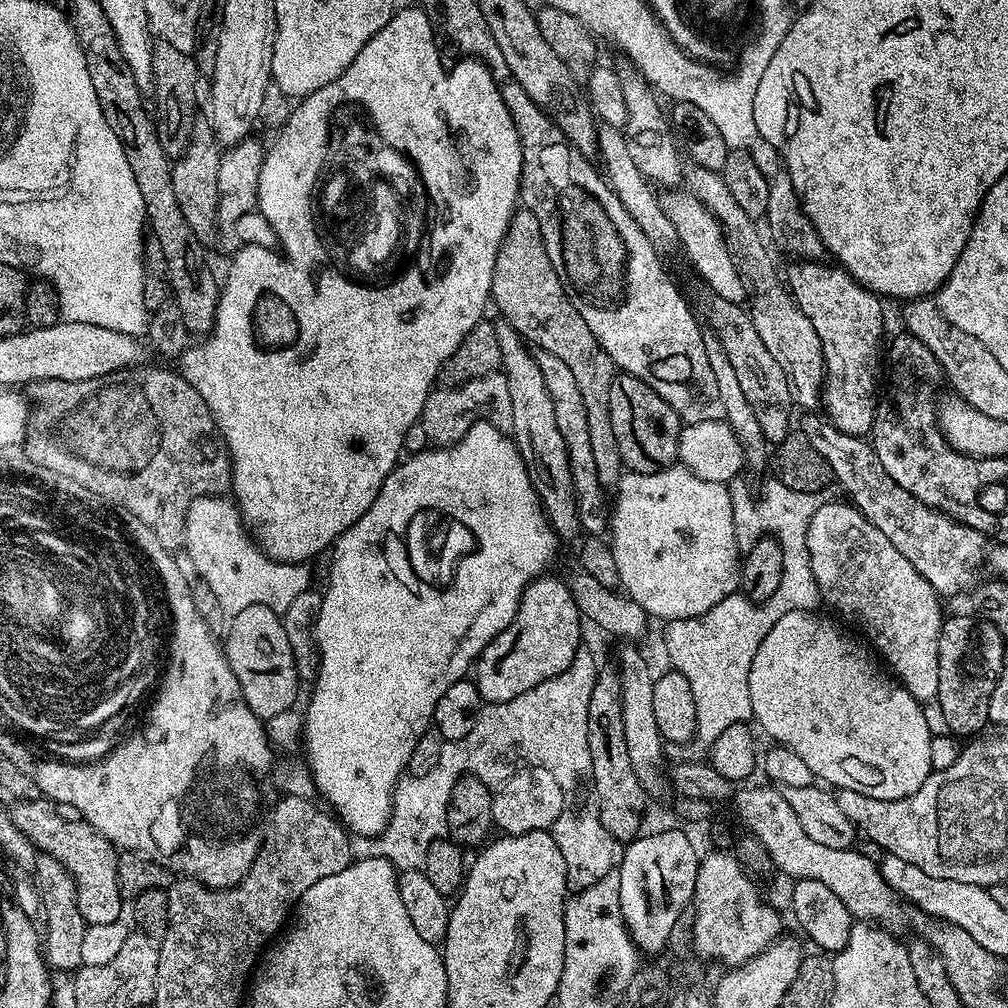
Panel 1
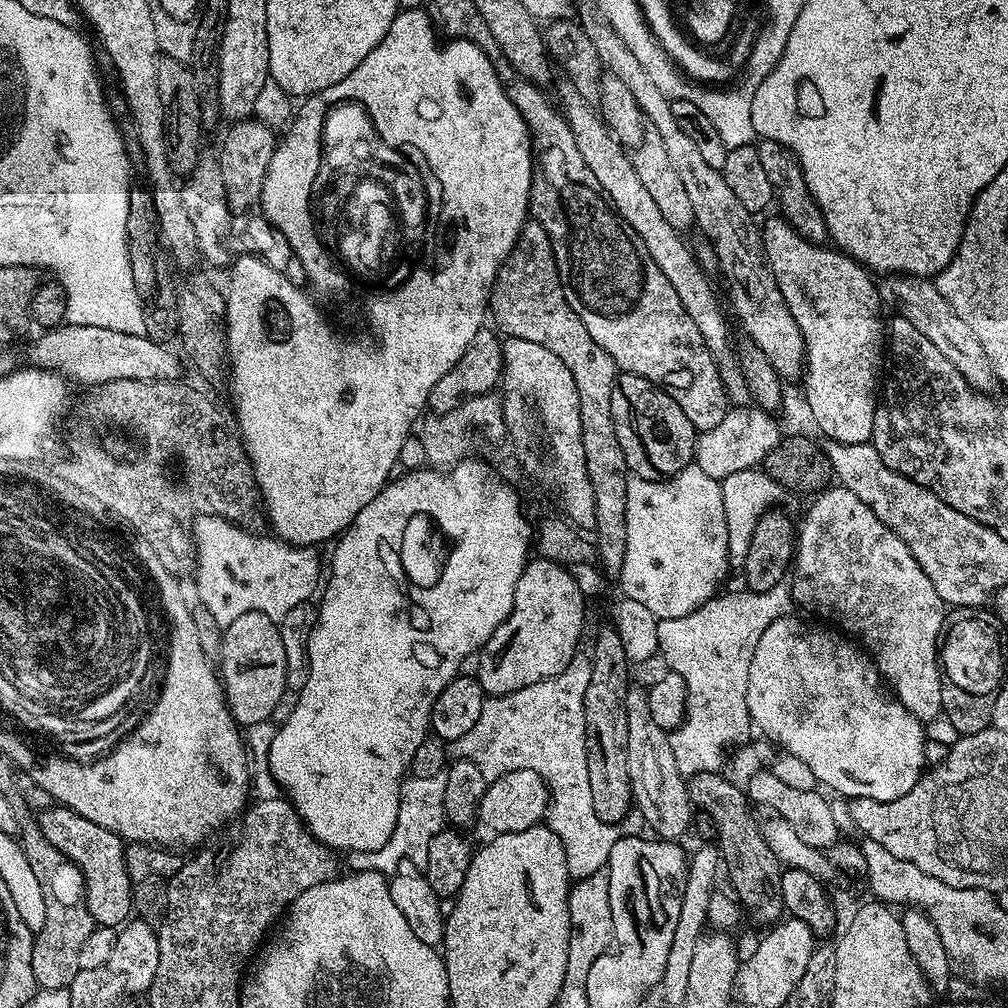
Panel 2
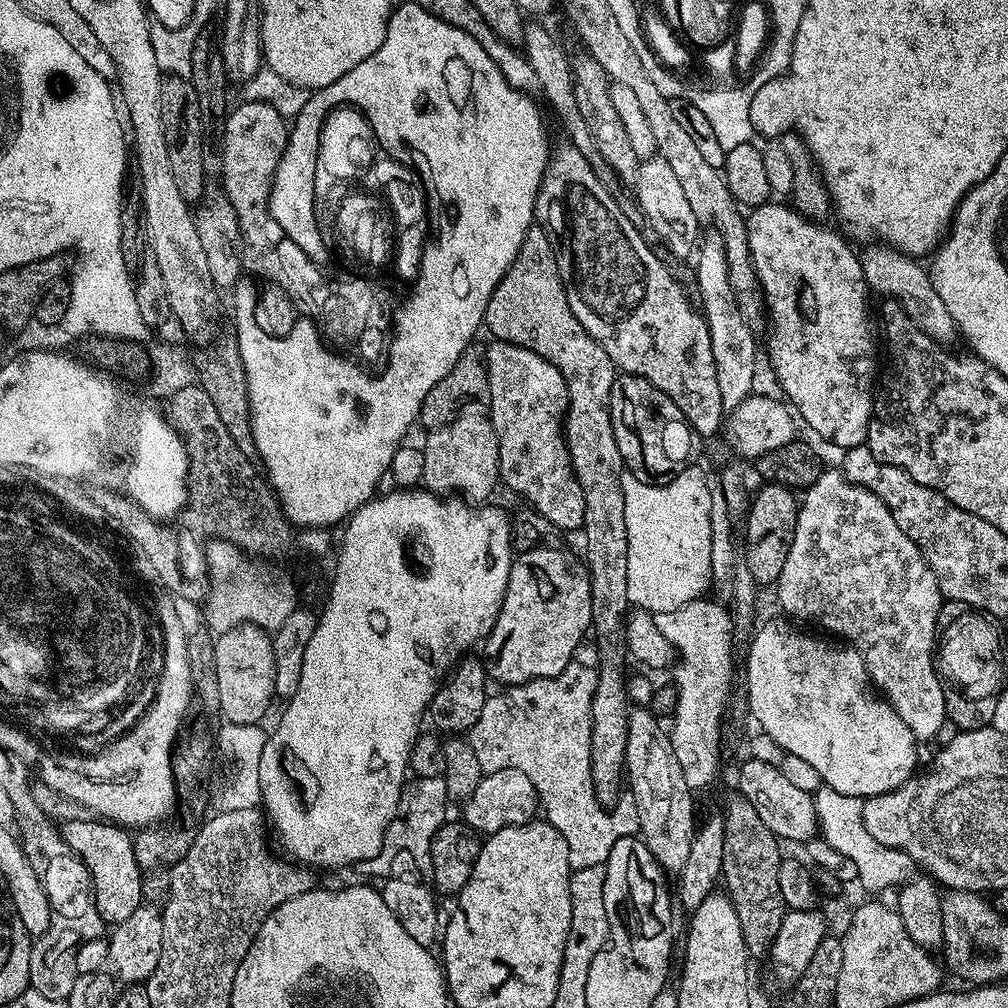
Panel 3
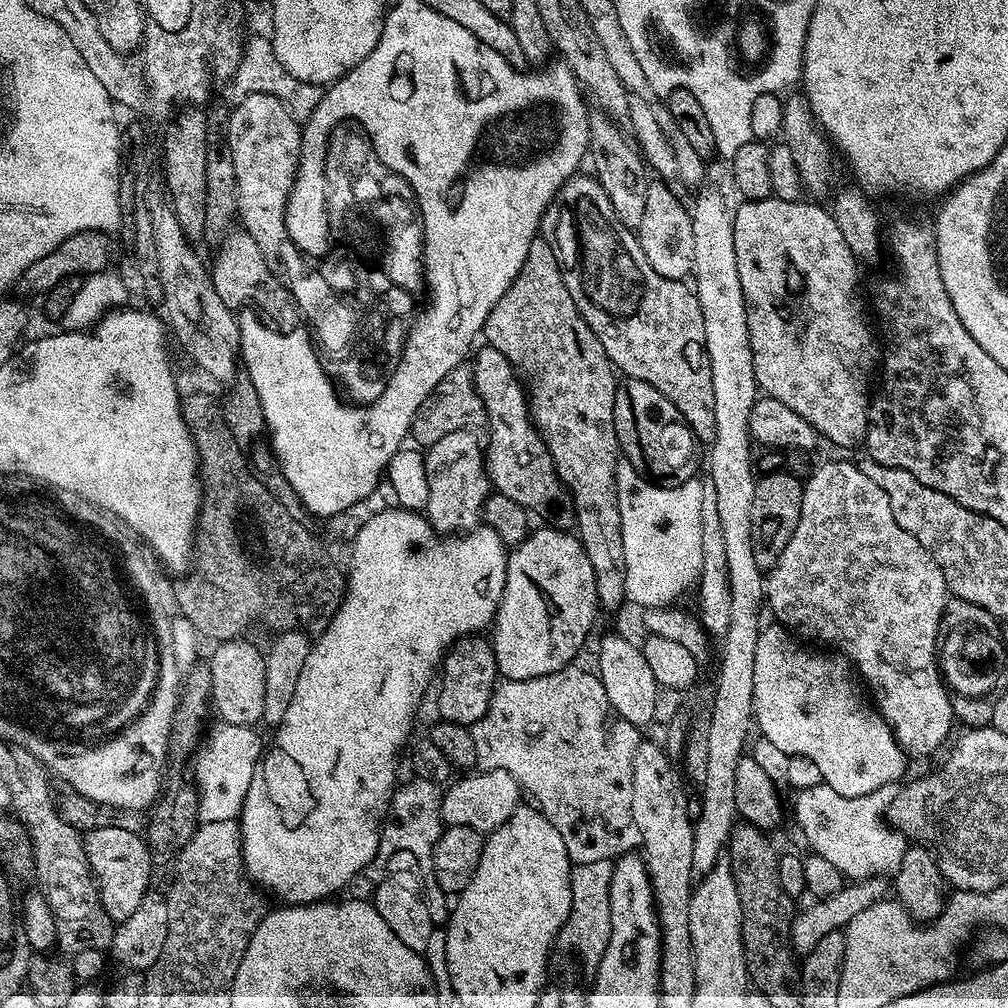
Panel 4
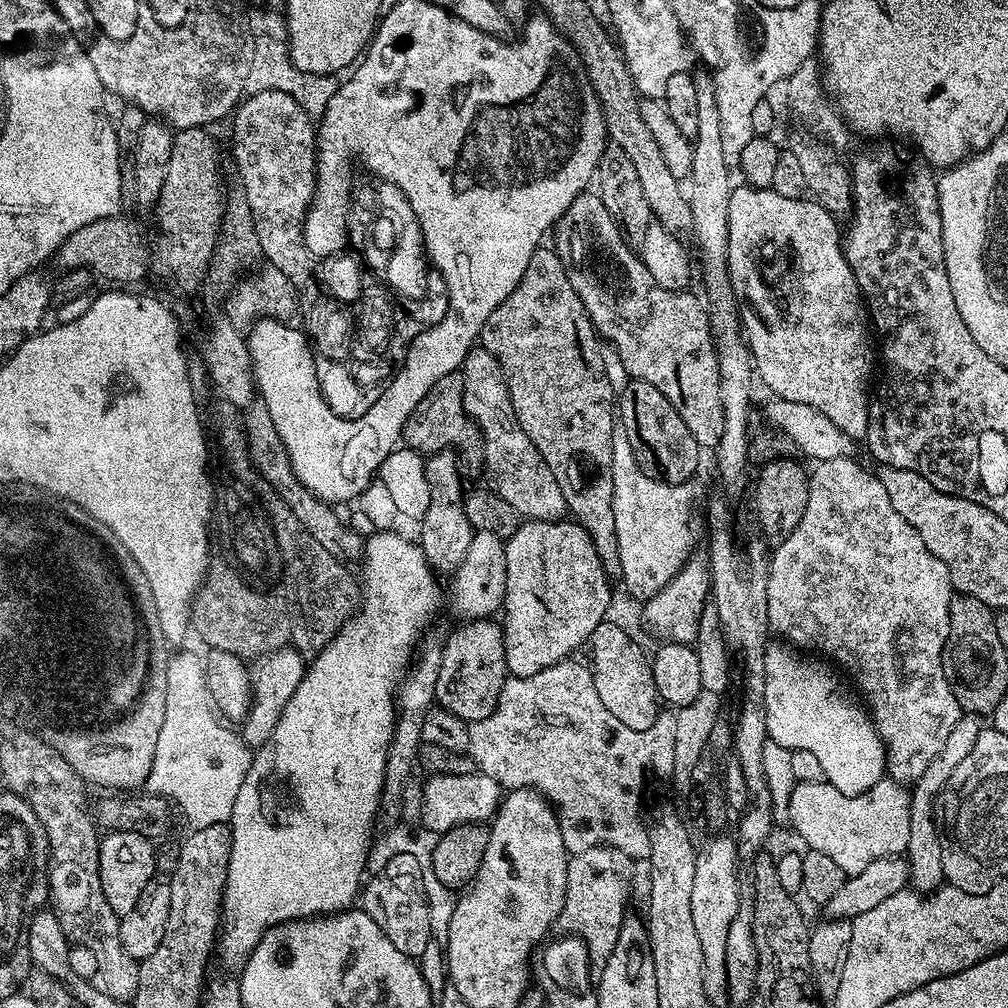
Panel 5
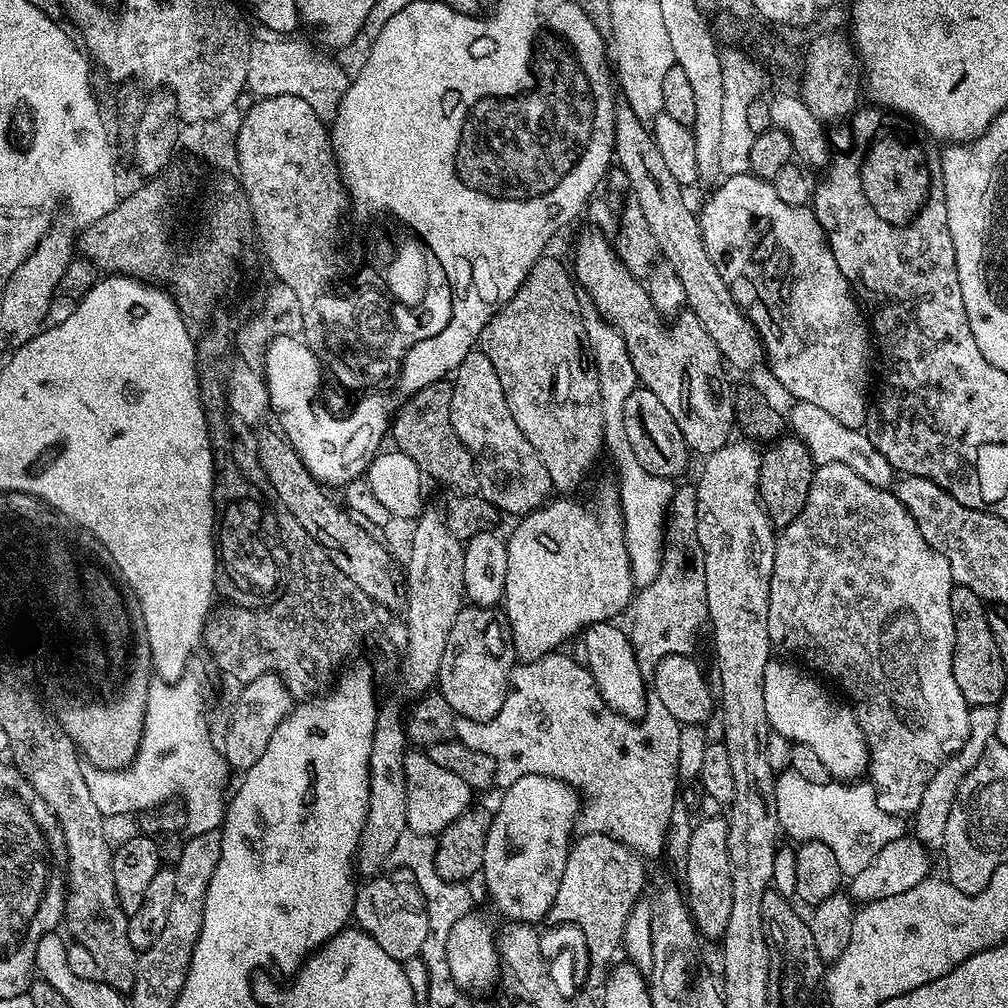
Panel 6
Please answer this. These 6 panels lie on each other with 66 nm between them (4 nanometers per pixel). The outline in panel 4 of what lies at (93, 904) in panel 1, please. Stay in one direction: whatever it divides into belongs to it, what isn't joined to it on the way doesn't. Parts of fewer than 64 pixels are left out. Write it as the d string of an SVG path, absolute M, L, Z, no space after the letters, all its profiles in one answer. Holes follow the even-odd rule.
M117 827L90 829L82 836L84 854L99 887L100 900L106 914L114 922L130 918L150 890L152 858L145 837L139 832L120 830Z

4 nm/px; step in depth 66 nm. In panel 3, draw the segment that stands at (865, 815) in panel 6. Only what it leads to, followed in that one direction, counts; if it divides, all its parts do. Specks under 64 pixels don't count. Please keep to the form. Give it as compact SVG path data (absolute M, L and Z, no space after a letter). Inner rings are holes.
M822 786L814 794L819 835L840 856L845 856L856 867L856 876L860 884L868 892L884 892L887 888L899 889L908 883L914 875L914 865L910 854L897 848L882 846L866 830L866 822L862 822L862 806L864 800L859 796L847 796L838 790Z

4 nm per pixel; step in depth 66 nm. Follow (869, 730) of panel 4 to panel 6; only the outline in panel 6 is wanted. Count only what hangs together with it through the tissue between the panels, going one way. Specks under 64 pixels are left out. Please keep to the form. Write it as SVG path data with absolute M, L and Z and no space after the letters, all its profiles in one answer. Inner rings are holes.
M787 659L784 660L769 660L764 675L769 729L784 735L792 744L812 747L818 753L818 759L826 766L826 770L830 770L830 774L837 781L859 781L868 770L868 743L858 726L855 711L847 703L839 704L815 680L815 675L809 674L803 667Z

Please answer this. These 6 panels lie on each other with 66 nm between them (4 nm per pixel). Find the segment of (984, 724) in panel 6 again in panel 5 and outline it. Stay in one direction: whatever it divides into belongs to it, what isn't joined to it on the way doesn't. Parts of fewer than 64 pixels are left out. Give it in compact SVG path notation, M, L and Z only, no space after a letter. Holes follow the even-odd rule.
M961 715L954 730L950 730L950 735L946 738L942 750L938 750L938 755L930 761L930 766L926 766L922 778L918 778L916 783L911 785L908 801L910 838L906 849L908 882L915 891L921 894L935 892L945 883L944 867L942 866L944 846L940 843L938 816L934 809L937 807L940 793L944 791L946 782L950 782L950 774L954 774L954 770L958 770L958 762L962 762L962 758L966 758L966 754L970 754L970 750L974 750L974 742L978 742L981 727L981 717Z

